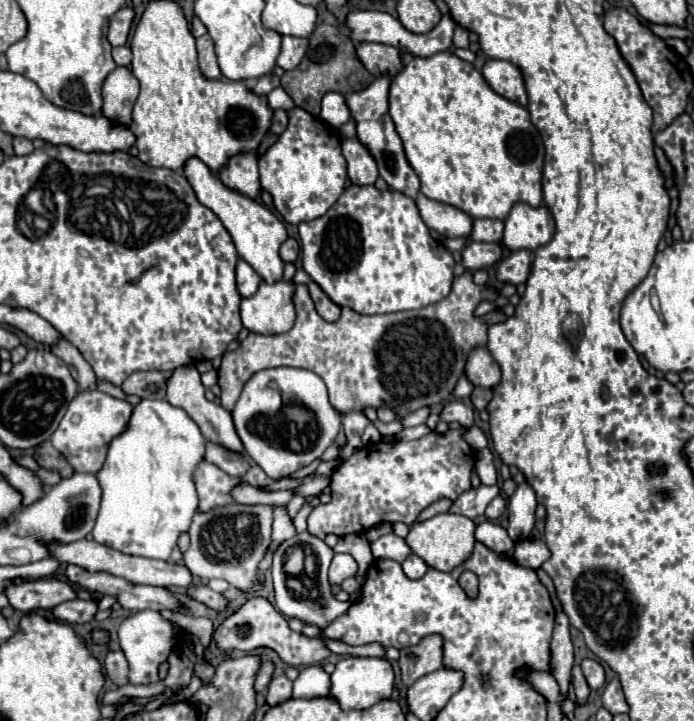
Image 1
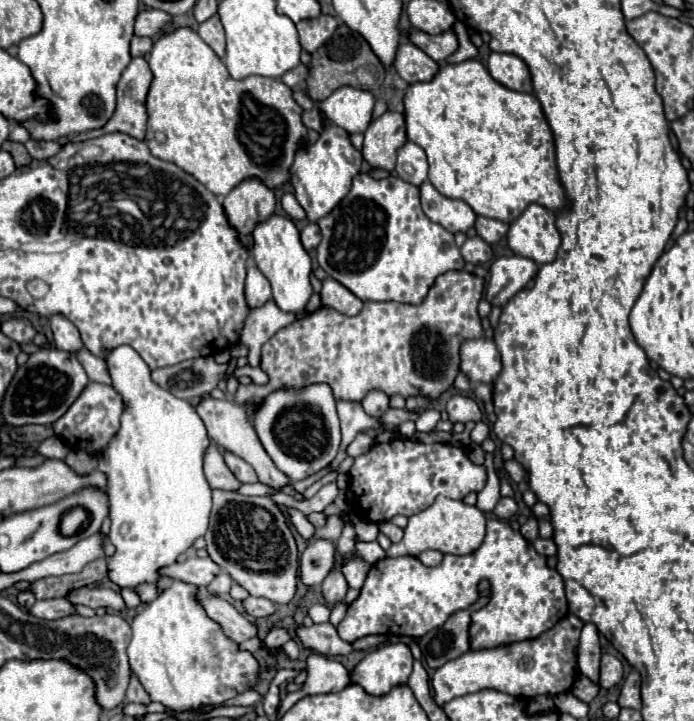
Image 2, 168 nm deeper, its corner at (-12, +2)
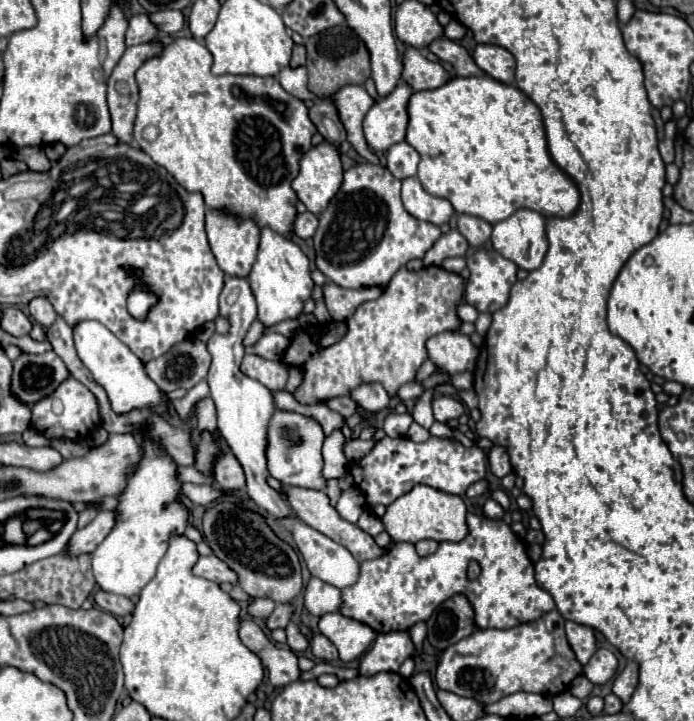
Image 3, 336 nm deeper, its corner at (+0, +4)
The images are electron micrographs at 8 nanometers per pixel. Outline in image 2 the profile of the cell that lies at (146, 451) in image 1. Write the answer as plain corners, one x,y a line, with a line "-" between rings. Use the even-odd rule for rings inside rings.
128,345
114,347
106,353
106,365
112,379
112,387
120,393
124,401
124,415
118,433
112,443
98,455
98,469
108,475
108,501
112,527
108,533
114,545
114,555
106,559
108,577
120,589
136,589
142,583
156,583
160,569
176,561
176,557
192,547
192,543
202,537
208,529
208,517
212,507
212,489
202,471
202,457
210,445
206,427
196,413
196,409
174,397
170,391
156,385
150,377
150,367
144,359

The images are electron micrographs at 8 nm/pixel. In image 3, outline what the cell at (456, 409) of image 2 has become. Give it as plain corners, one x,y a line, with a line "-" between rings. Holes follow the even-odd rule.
448,395
434,397
432,409
434,409
434,419
442,421
442,423
446,423
450,419
458,419
464,413
464,405
456,397
448,397

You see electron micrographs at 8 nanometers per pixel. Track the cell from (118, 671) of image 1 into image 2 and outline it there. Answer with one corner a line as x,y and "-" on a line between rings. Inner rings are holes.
136,675
130,677
130,687
126,691
126,701
130,701
130,703
142,703
142,705
148,705
150,703
150,697
144,691
142,683
136,679

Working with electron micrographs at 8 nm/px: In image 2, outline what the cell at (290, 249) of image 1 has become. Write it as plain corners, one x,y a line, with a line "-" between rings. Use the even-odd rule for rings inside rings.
308,223
302,231
300,231
300,239
302,239
302,245
304,249
314,249
318,247
322,235
320,235
320,227
316,223

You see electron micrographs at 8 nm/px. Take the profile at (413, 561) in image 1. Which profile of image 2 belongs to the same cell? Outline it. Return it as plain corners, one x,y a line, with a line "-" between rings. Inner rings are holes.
430,549
430,551
424,551
424,553
420,553
418,555
418,559
424,563
424,565
428,565
428,567
434,567
434,565
438,565
440,561
442,561
442,553
440,551
434,551
434,549

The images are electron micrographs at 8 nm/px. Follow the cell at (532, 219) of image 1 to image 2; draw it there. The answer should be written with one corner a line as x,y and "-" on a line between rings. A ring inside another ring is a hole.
532,203
508,229
508,247
532,259
536,265
552,263
560,247
560,233
554,225
556,215

